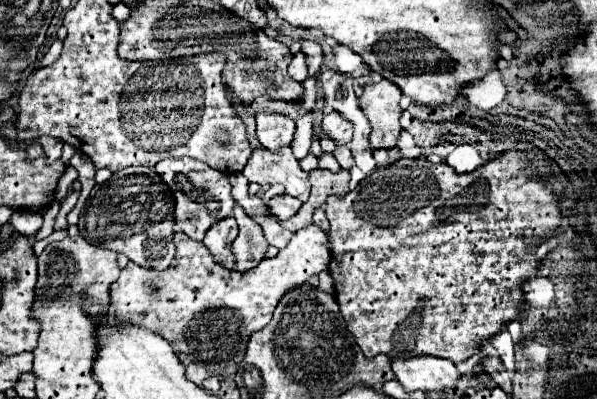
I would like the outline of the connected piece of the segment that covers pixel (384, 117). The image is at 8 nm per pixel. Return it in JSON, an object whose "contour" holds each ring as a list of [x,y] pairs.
{"contour":[[[389,80],[367,84],[361,90],[361,108],[371,122],[371,148],[393,148],[401,134],[401,90]]]}

